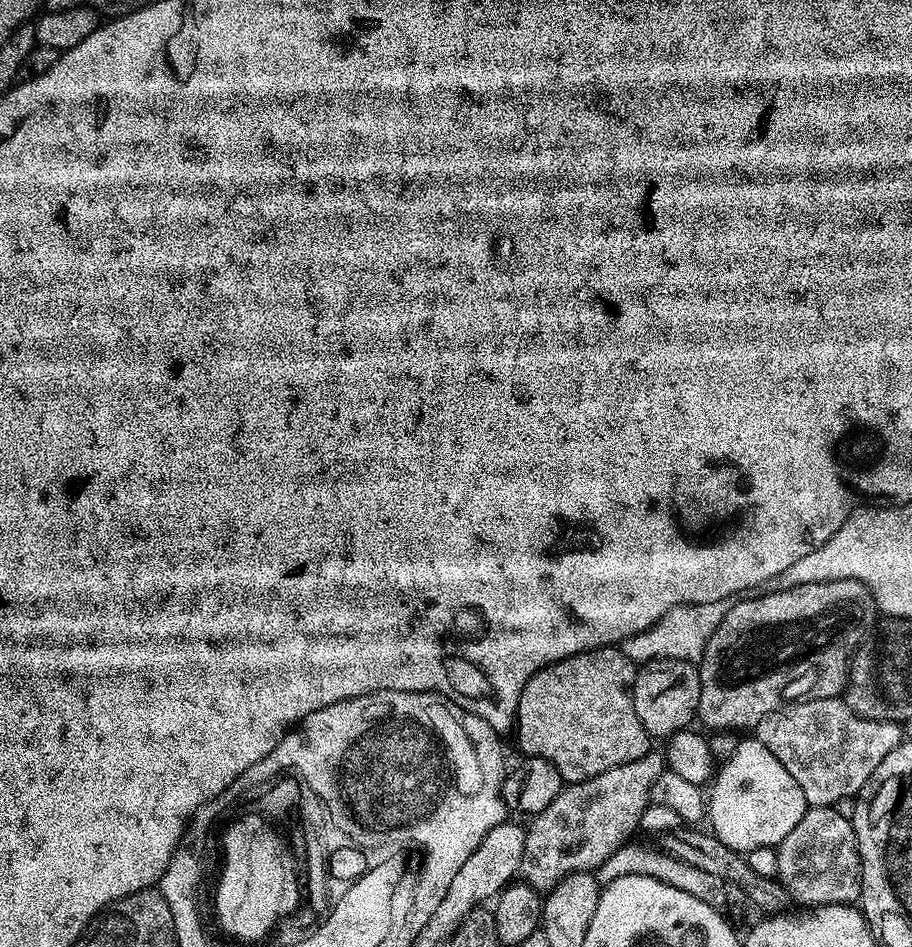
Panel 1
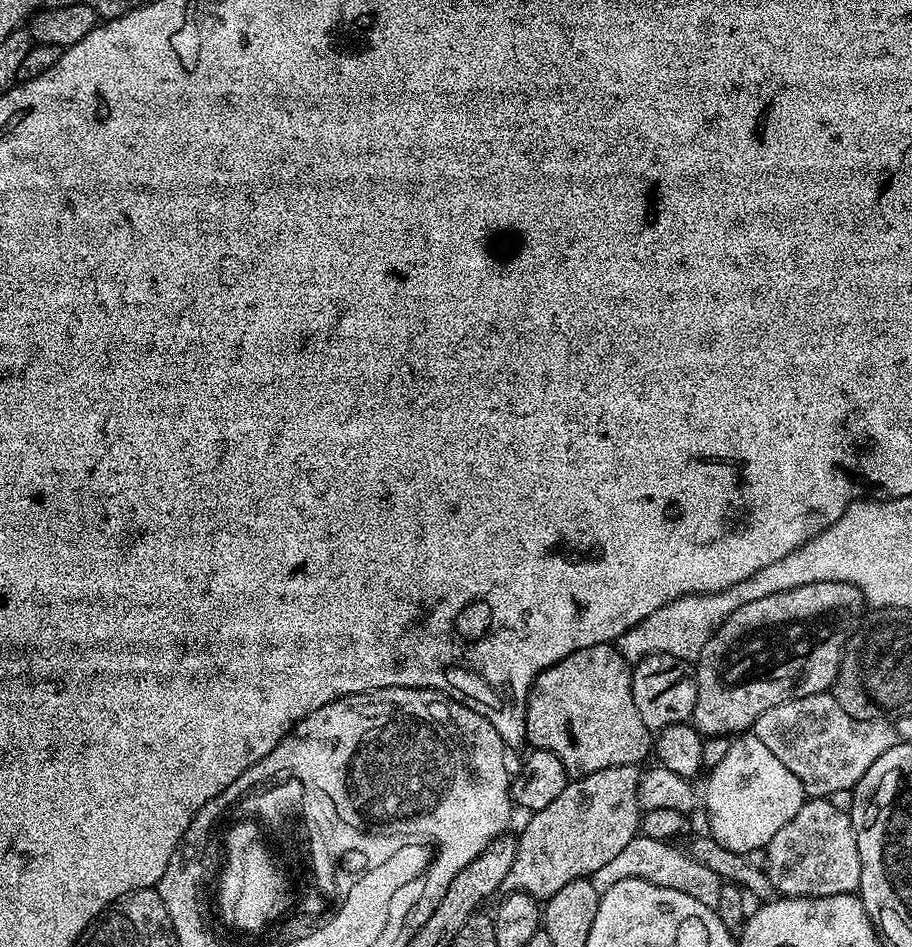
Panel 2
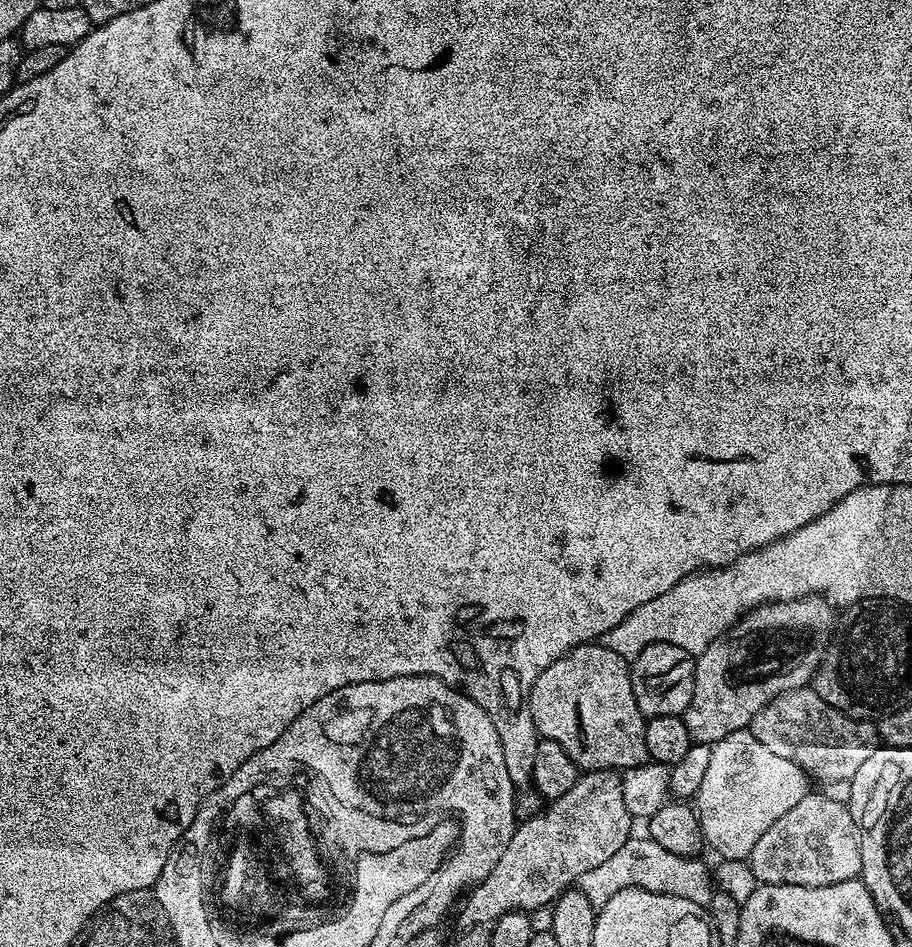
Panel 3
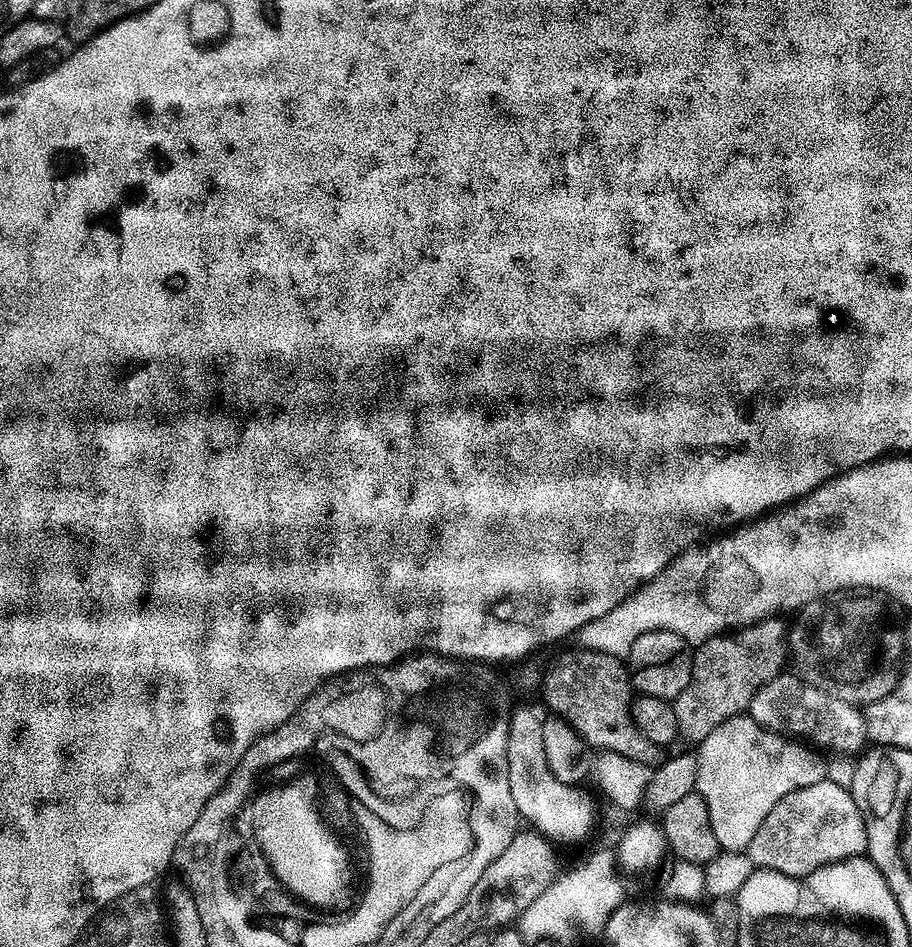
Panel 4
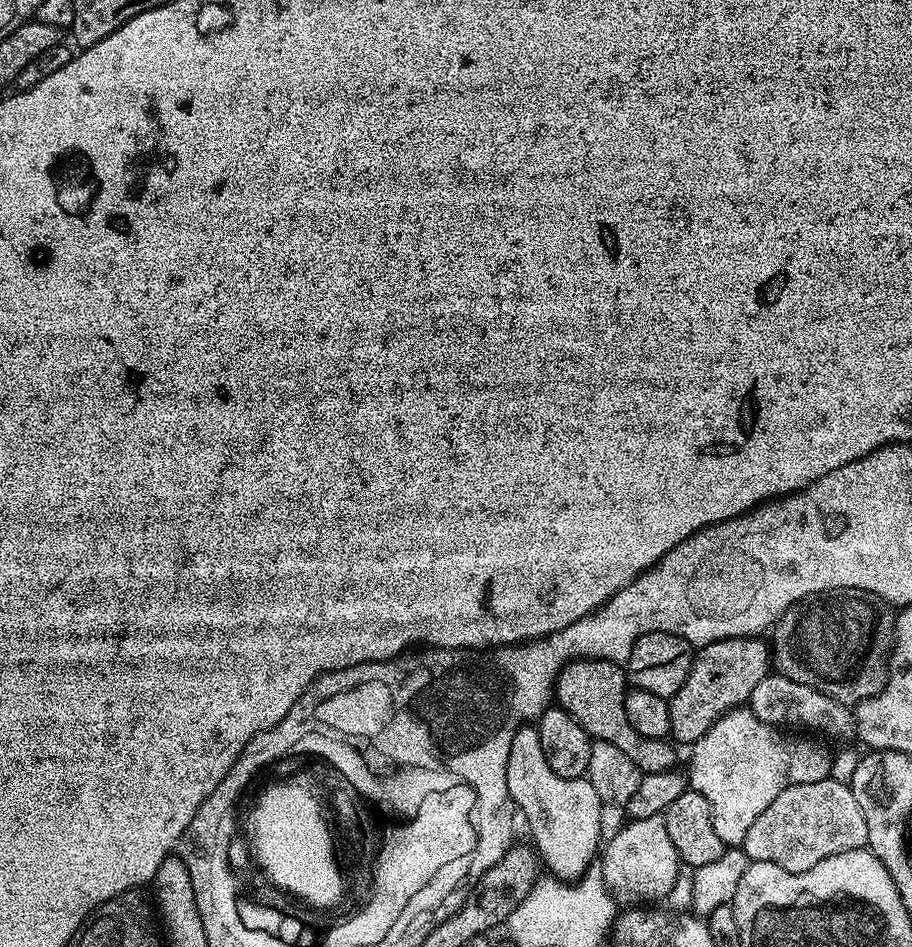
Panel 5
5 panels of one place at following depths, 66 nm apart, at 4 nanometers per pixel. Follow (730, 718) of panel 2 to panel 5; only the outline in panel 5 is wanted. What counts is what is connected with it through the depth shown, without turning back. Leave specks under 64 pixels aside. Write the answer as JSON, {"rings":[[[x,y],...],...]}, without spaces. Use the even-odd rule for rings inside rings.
{"rings":[[[759,635],[716,640],[713,644],[703,645],[693,655],[686,682],[682,682],[679,690],[668,700],[670,736],[677,745],[695,744],[719,716],[747,705],[750,694],[754,694],[754,686],[770,675],[770,648],[760,640]]]}

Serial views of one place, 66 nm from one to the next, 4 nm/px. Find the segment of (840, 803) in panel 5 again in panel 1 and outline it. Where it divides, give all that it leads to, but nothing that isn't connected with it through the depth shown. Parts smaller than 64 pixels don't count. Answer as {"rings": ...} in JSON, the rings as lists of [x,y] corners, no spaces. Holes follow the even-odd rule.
{"rings":[[[809,807],[794,830],[775,849],[776,876],[789,897],[808,910],[828,904],[855,905],[860,899],[860,851],[851,819],[835,807]]]}

